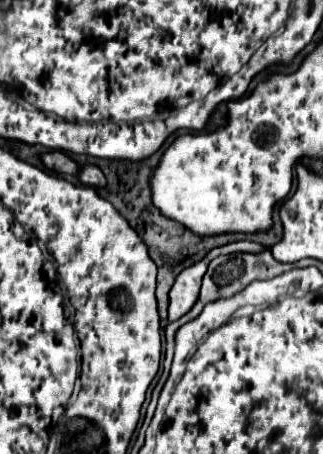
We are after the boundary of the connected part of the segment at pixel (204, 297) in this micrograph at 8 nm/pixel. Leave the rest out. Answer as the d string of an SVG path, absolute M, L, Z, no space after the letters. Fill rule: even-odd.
M266 250L266 252L262 252L262 254L228 254L228 256L218 256L218 258L214 258L214 260L210 262L210 266L208 266L208 272L204 274L202 288L200 288L200 296L198 296L196 304L192 306L192 310L190 310L188 314L184 314L180 320L170 322L170 324L166 326L166 344L172 346L172 344L174 344L174 334L176 334L176 330L178 330L182 324L194 320L194 318L202 312L202 308L204 308L206 304L216 302L216 300L224 300L224 298L232 298L234 294L242 292L252 280L268 280L268 278L274 278L274 276L278 276L278 274L282 274L282 272L292 270L294 266L296 266L296 264L280 264L280 262L276 262L276 260L272 258L270 250Z

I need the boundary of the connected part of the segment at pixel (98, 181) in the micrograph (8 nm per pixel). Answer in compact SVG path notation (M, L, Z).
M80 166L80 172L78 172L78 178L82 184L86 186L104 186L106 184L106 178L102 174L102 170L98 166Z

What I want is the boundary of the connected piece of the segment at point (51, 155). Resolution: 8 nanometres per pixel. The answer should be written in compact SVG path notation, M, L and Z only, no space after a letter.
M44 152L40 154L40 160L46 168L60 172L60 174L76 174L78 166L72 158L68 158L64 152Z

